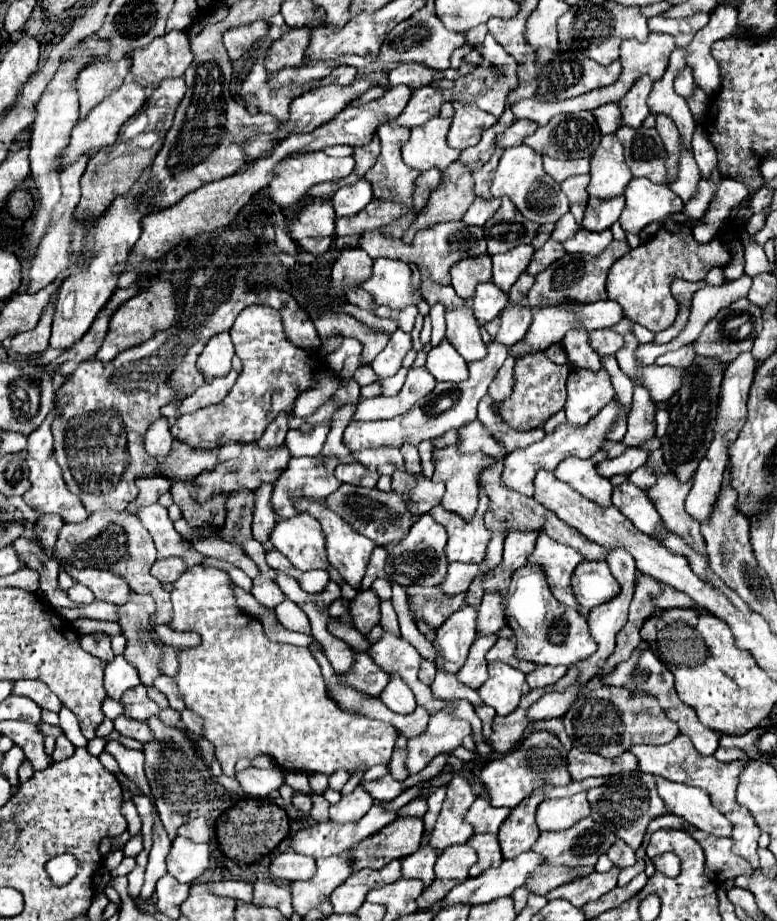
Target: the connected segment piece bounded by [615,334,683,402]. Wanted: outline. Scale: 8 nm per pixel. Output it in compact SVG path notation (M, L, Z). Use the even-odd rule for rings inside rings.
M623 334L623 338L625 338L625 344L615 354L621 370L633 382L641 382L643 386L647 386L655 402L667 402L681 388L683 370L675 368L675 366L655 366L655 364L647 366L647 368L639 366L639 362L633 356L635 348L637 348L635 336L633 334Z

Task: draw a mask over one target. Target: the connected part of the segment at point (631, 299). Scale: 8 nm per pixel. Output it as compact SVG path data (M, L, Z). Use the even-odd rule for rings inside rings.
M679 224L677 234L667 228L659 228L659 232L651 240L647 240L647 244L641 244L615 262L615 266L609 270L607 292L609 298L617 300L623 306L625 318L645 326L651 332L661 332L669 328L677 316L677 302L669 290L671 282L675 278L689 282L703 280L711 268L723 268L729 264L729 260L729 246L719 236L715 236L707 244L699 244L691 234L691 226L687 224Z

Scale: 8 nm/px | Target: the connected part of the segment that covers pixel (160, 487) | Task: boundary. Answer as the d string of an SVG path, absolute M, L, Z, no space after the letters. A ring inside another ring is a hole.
M141 478L137 480L137 488L139 488L139 496L135 498L135 502L127 508L131 514L137 514L141 508L149 506L149 504L155 504L159 500L161 494L169 492L169 486L173 482L169 482L169 478Z

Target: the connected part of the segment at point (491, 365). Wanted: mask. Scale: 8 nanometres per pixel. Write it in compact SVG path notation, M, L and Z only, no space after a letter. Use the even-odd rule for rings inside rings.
M491 340L487 344L487 356L481 362L469 364L469 380L465 382L439 382L431 394L415 402L405 414L395 416L391 420L375 420L375 422L357 422L353 420L345 432L343 432L343 444L349 448L349 452L359 452L365 448L381 448L381 446L393 446L399 448L403 444L419 444L423 440L433 440L441 436L447 430L459 430L463 424L477 418L477 404L479 398L487 394L489 384L493 382L497 370L503 366L509 350Z

